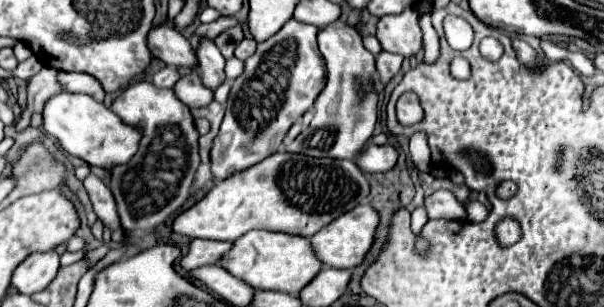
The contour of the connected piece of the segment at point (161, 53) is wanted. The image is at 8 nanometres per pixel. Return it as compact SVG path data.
M167 23L151 27L147 35L147 47L151 49L153 57L165 61L171 67L177 67L177 69L197 67L197 57L189 41L175 27Z

